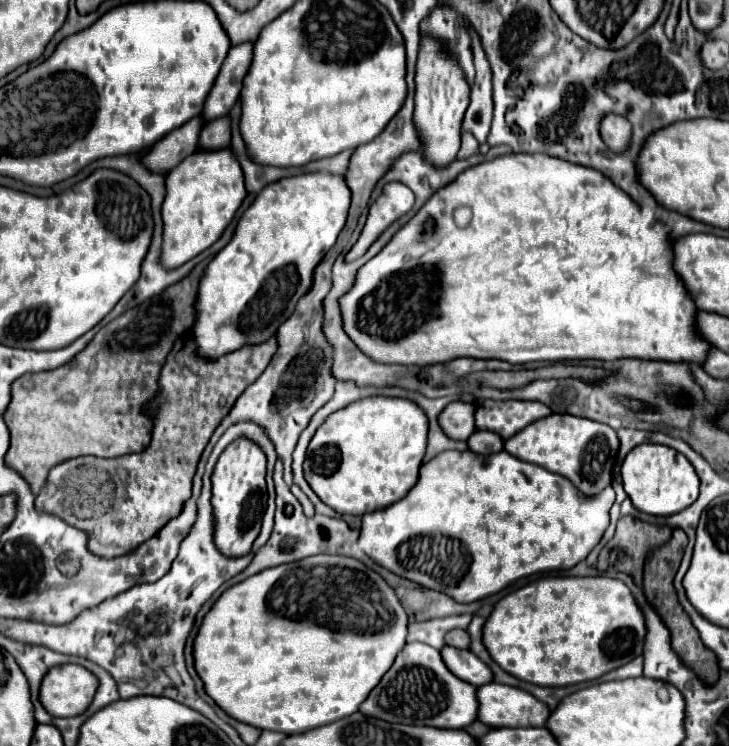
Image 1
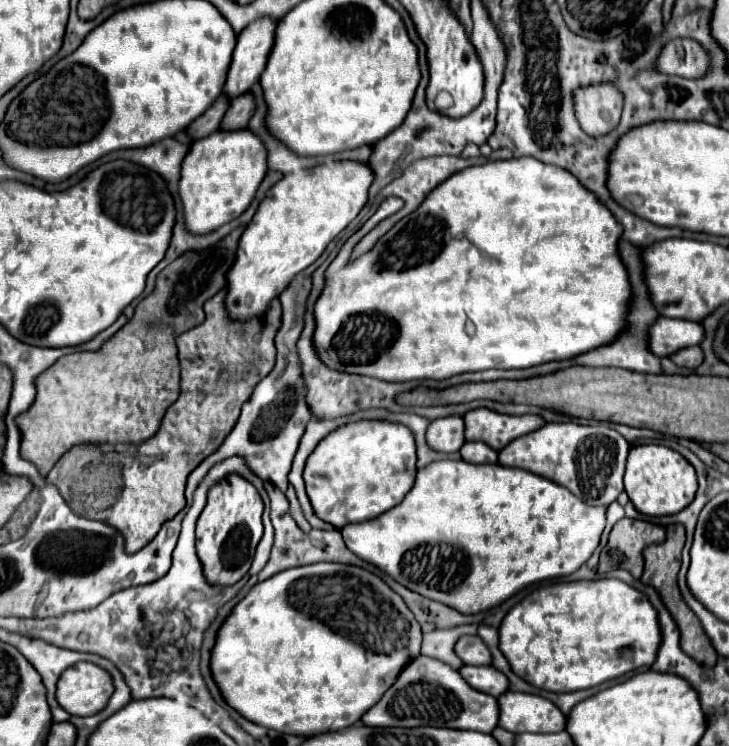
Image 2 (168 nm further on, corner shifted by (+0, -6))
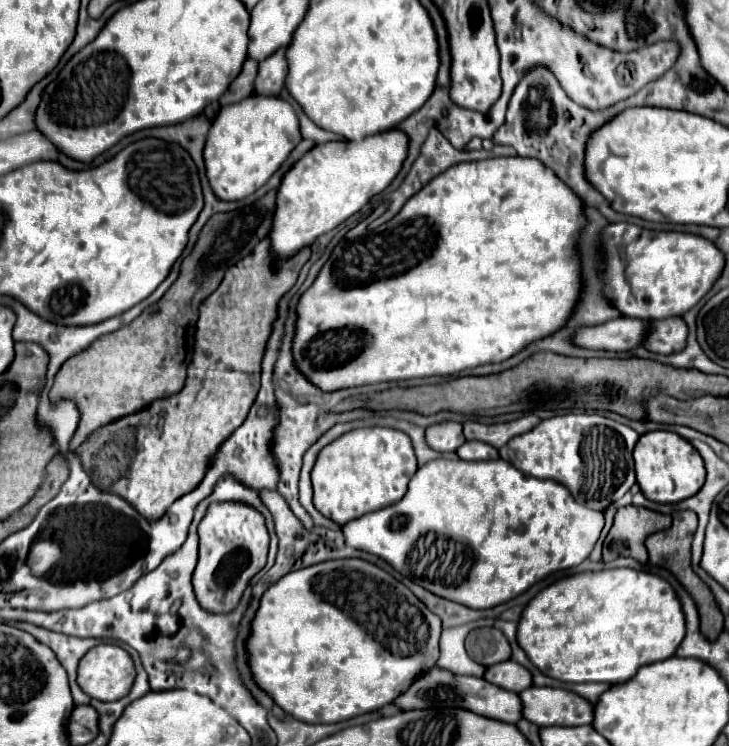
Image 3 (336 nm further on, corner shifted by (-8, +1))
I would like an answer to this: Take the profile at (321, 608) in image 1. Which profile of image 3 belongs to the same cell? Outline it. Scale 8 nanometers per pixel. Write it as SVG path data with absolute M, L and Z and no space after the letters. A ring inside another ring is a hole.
M335 559L335 561L325 561L317 563L313 567L297 569L291 571L289 575L283 575L277 583L273 583L261 597L259 609L251 621L251 633L245 641L247 657L249 657L249 669L253 675L253 681L257 683L259 689L263 689L287 715L295 717L297 721L303 723L337 723L345 721L363 713L369 713L373 709L379 709L383 705L389 705L421 671L427 671L429 667L435 665L439 657L439 635L441 635L441 619L433 615L403 583L399 583L393 575L385 573L383 569L363 561L363 559Z

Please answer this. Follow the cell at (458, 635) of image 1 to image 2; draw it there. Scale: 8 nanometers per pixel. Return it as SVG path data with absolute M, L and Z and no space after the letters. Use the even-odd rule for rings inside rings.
M461 636L455 644L457 656L469 666L489 666L493 656L479 636Z

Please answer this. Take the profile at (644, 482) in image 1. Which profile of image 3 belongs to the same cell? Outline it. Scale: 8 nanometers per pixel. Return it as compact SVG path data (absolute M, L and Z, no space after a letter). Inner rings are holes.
M651 431L639 437L635 451L635 475L641 493L655 503L679 503L695 495L705 481L705 465L697 449L683 437L671 431Z

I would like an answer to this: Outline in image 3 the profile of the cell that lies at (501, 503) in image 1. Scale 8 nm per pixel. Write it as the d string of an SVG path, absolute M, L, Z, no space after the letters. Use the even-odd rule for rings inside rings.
M433 459L417 469L407 495L399 503L349 521L343 525L343 533L349 547L385 559L395 571L427 591L471 609L491 609L521 595L549 573L583 563L603 525L603 511L591 511L577 503L569 489L551 479L523 475L505 459Z

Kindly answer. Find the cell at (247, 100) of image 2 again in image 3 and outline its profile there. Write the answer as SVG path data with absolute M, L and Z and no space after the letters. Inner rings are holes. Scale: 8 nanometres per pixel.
M285 49L277 51L277 55L271 55L265 59L265 63L259 63L259 73L253 83L253 95L279 95L283 91L283 79L287 75L287 61L285 61Z

